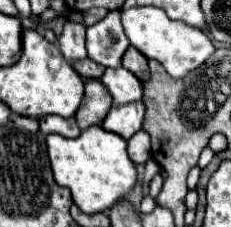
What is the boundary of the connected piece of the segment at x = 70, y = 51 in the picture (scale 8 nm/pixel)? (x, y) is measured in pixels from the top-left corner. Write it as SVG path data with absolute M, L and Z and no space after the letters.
M66 21L64 33L58 39L60 51L66 57L66 61L72 63L72 61L82 61L82 59L88 57L84 41L86 41L86 27L80 25L80 23Z

